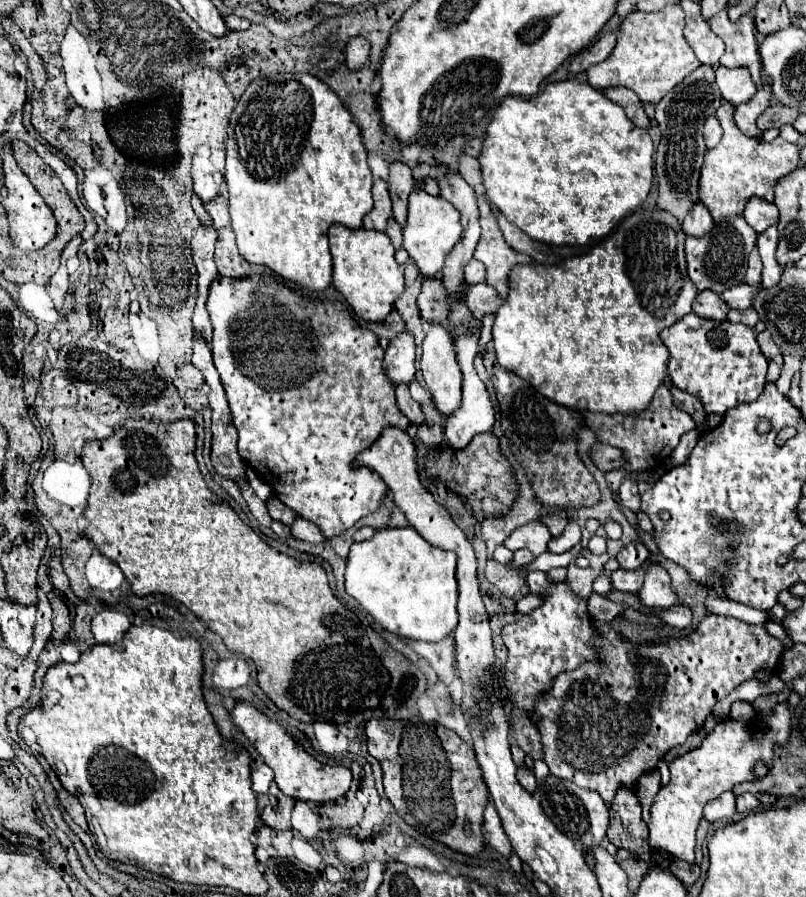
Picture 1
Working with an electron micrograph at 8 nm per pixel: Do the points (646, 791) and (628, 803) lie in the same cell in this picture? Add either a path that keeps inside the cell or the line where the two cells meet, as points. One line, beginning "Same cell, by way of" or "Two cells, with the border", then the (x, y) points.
Two cells, with the border (634, 788), (637, 792), (639, 801), (641, 802), (642, 818), (646, 822), (648, 822)

